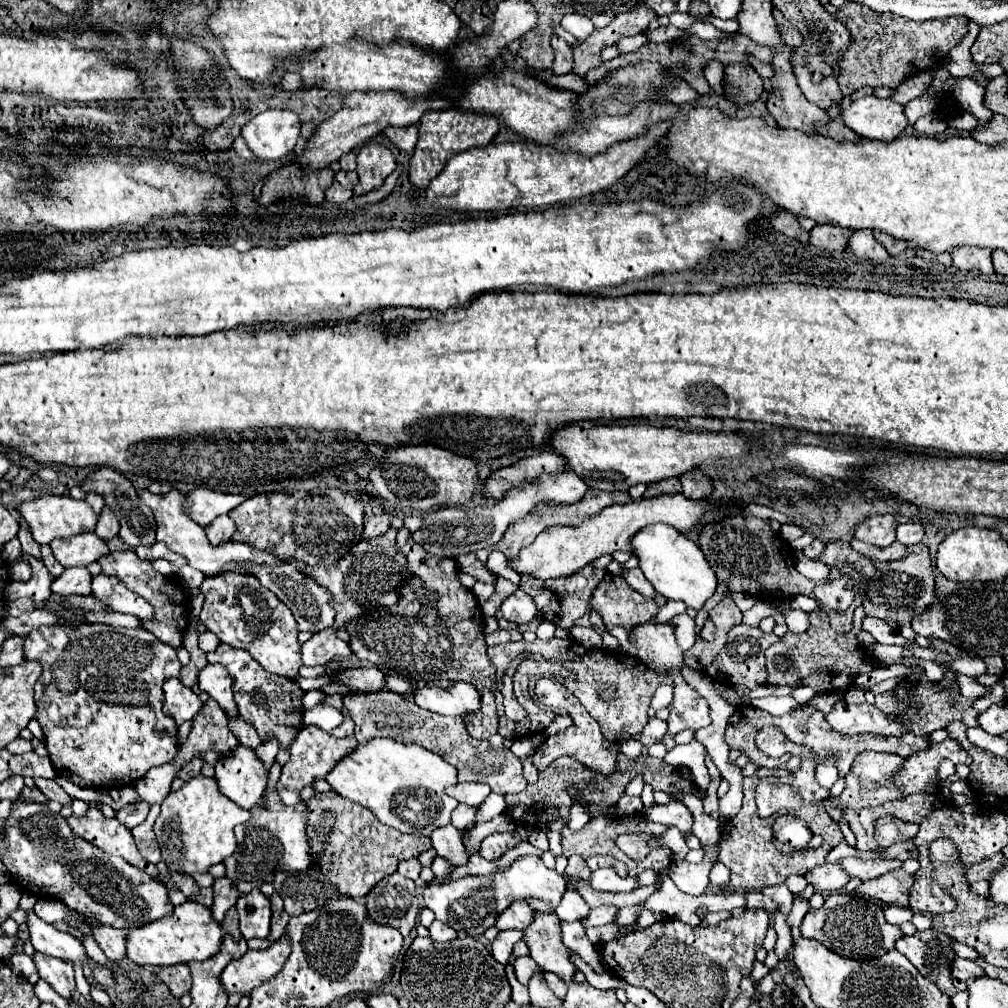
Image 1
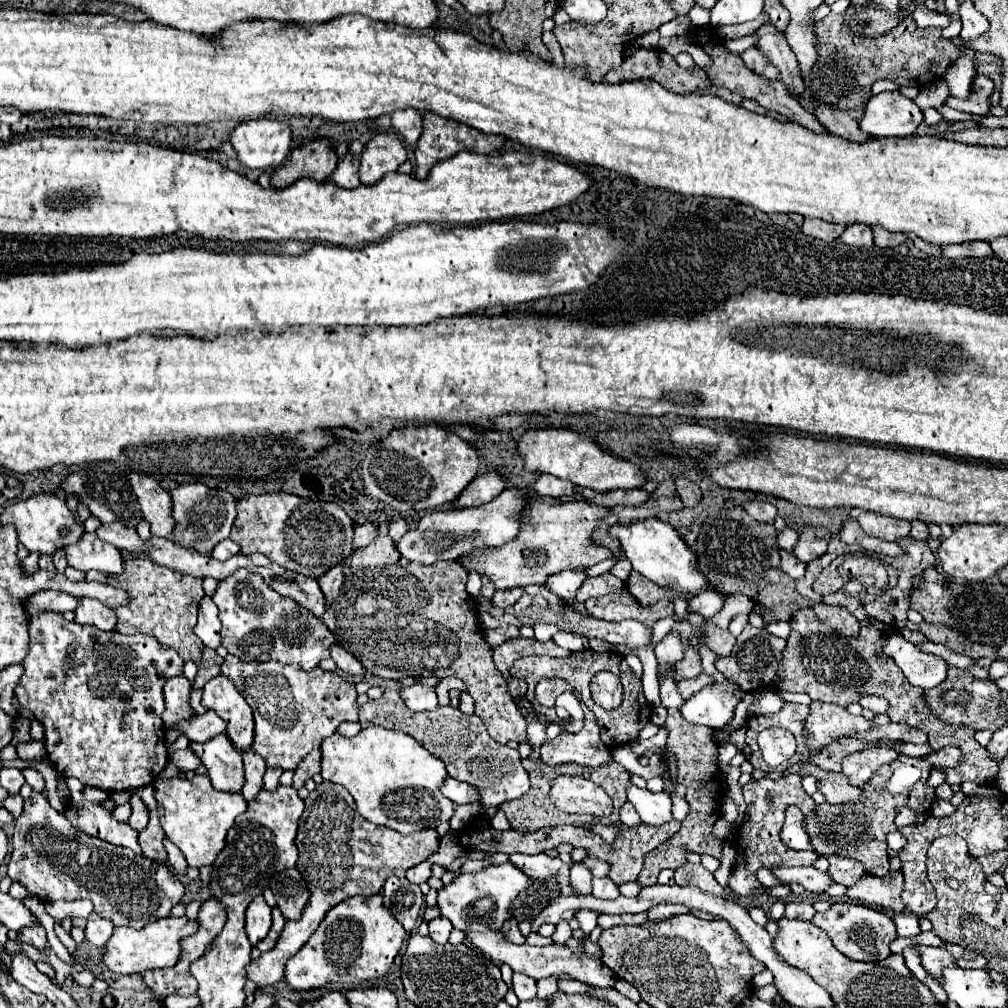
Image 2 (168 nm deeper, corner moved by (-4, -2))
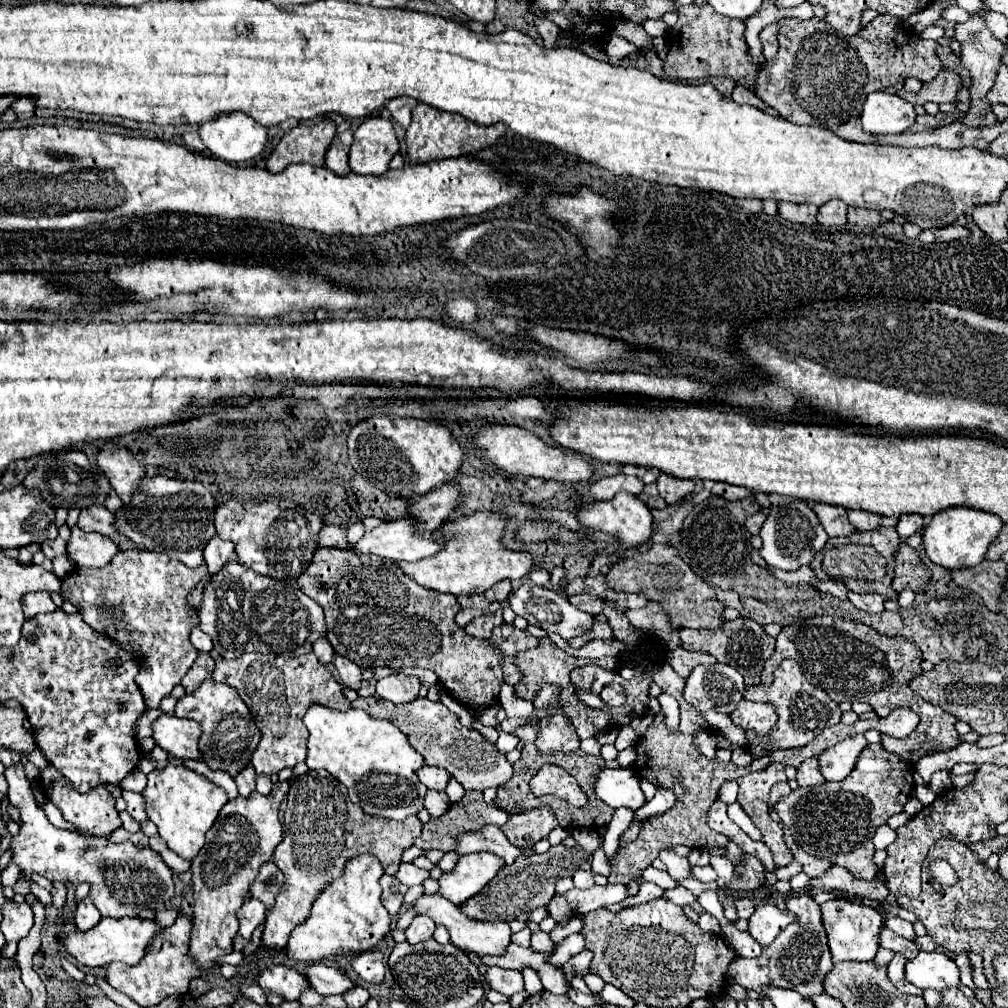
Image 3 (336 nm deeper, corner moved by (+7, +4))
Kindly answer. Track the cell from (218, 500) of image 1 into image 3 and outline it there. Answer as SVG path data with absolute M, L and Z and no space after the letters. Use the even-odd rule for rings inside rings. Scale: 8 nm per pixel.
M157 476L147 480L147 490L137 492L131 502L133 504L123 506L125 516L117 516L117 528L127 540L147 550L165 552L189 568L199 568L203 564L203 548L215 536L215 498L203 484ZM149 482L153 482L153 490L149 490Z

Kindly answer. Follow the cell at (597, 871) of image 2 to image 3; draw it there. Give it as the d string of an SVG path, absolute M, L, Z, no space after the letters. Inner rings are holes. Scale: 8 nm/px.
M563 844L551 846L545 854L533 854L525 858L517 858L511 866L501 868L491 884L487 884L485 892L479 892L471 900L467 900L461 910L475 920L529 920L531 910L547 908L553 898L553 886L559 878L573 874L575 870L591 870L591 854L575 848L565 848Z

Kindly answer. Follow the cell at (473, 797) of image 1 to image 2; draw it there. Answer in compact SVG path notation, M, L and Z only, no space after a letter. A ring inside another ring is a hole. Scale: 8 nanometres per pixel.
M452 778L444 780L444 784L440 786L440 792L446 798L450 798L454 804L468 804L468 802L476 802L478 800L478 794L476 794L474 786L464 784L460 780L452 780Z

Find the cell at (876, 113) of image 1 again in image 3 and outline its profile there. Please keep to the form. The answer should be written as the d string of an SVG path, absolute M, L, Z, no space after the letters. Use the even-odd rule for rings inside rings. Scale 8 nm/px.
M871 92L861 110L861 124L871 134L901 134L915 122L913 104L895 92Z

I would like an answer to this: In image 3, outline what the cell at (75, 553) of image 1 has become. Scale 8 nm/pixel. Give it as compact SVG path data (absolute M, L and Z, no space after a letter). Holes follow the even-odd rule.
M71 528L71 538L67 542L67 554L83 568L103 568L119 552L117 544L101 534L81 532L81 528Z

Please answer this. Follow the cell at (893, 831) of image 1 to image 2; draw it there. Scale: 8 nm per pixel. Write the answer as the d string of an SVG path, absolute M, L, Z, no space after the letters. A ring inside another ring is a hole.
M946 746L944 750L928 756L928 758L910 758L898 754L896 760L884 764L870 778L868 786L862 788L862 796L856 802L846 804L818 804L810 816L804 818L804 828L810 836L814 850L820 856L838 854L846 858L860 860L864 864L866 874L884 876L890 870L888 852L886 852L886 834L894 832L896 808L906 806L916 810L916 820L920 822L922 814L930 810L934 800L934 788L928 786L928 774L934 766L952 768L962 762L962 754L956 746Z

